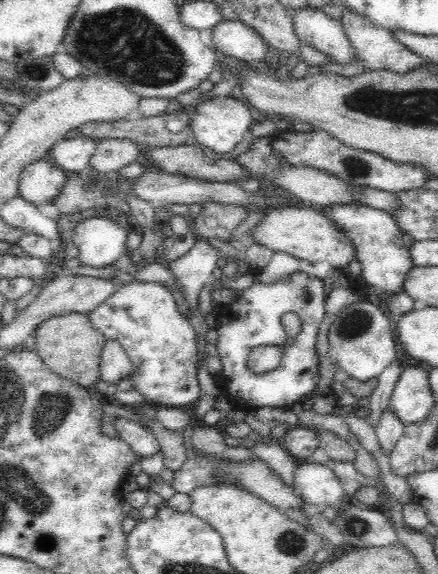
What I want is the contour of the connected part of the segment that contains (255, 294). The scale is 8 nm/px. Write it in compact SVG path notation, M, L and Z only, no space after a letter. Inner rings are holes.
M299 271L276 284L256 283L239 291L239 298L228 307L228 313L232 313L234 319L224 319L215 328L218 334L215 351L222 365L218 374L219 381L233 408L287 408L314 391L318 383L315 343L324 312L323 281L318 278L310 279ZM289 311L298 315L302 325L301 332L290 343L286 341L286 332L280 320ZM259 345L282 347L282 361L276 369L264 373L250 370L246 359L252 349Z

